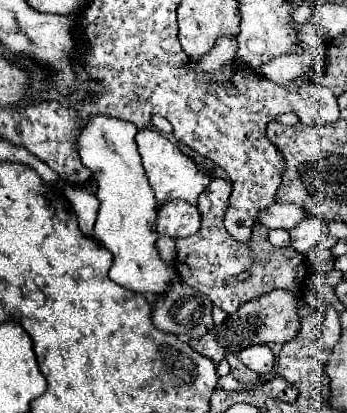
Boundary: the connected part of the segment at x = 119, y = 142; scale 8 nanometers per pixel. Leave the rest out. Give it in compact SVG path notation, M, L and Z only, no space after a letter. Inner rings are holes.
M91 116L87 118L87 124L79 128L75 148L81 162L93 172L97 182L95 196L99 200L99 212L93 236L115 256L109 278L133 292L157 296L167 292L175 272L173 266L167 266L155 250L155 240L159 238L155 232L155 210L159 204L141 166L141 156L133 140L135 134L137 126L127 120Z

